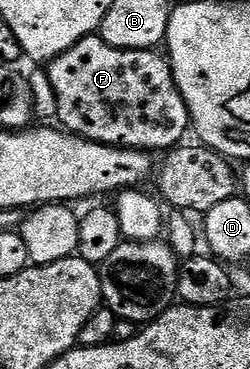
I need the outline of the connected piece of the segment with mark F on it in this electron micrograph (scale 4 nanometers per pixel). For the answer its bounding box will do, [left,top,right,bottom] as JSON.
[47,35,191,151]

